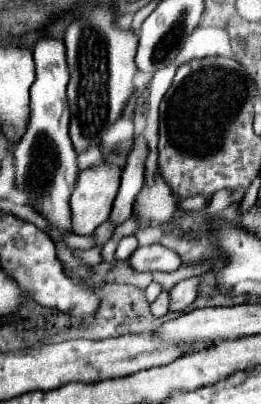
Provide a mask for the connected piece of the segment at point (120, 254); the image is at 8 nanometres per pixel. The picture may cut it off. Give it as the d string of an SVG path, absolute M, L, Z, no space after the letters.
M123 237L119 247L117 247L117 259L119 261L125 261L133 255L133 251L137 249L137 239L135 237Z

